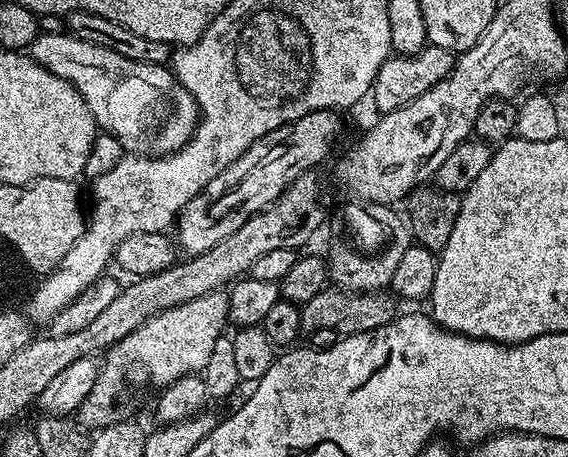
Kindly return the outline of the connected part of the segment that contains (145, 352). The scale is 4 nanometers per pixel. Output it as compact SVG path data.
M224 289L212 290L195 300L187 300L175 308L167 308L147 324L135 328L123 340L119 340L104 355L100 363L95 386L83 400L79 409L79 422L82 427L100 428L107 424L124 422L129 414L129 390L125 387L125 373L132 368L133 362L145 358L147 365L153 369L153 378L158 387L170 386L188 374L204 371L207 359L215 349L215 340L223 337L224 326L229 319L229 296Z

